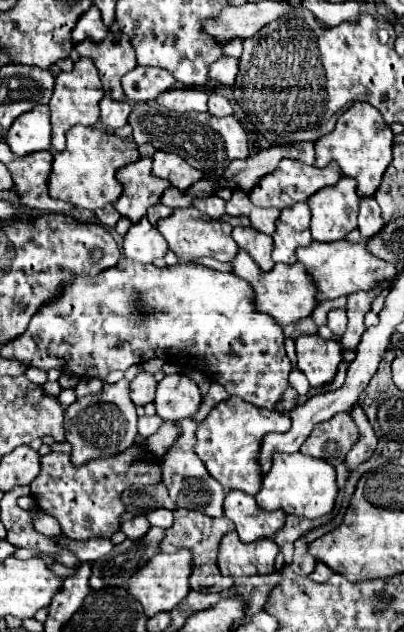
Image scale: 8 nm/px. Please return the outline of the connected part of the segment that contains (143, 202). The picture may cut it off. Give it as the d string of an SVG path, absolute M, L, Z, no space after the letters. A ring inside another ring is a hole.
M142 157L140 161L118 169L116 177L122 183L124 191L114 207L122 217L130 219L132 223L138 223L146 215L148 207L156 205L162 193L170 187L170 183L152 175L150 157Z

